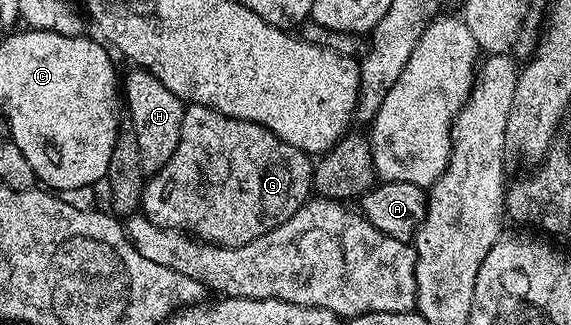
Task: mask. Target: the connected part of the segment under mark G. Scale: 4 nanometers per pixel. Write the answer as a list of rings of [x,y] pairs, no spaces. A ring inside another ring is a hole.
[[[194,103],[184,108],[182,133],[174,157],[144,184],[142,213],[154,225],[186,231],[217,247],[246,245],[294,217],[300,206],[308,202],[314,191],[313,166],[313,160],[305,152],[282,141],[270,129],[250,121],[231,119]]]

